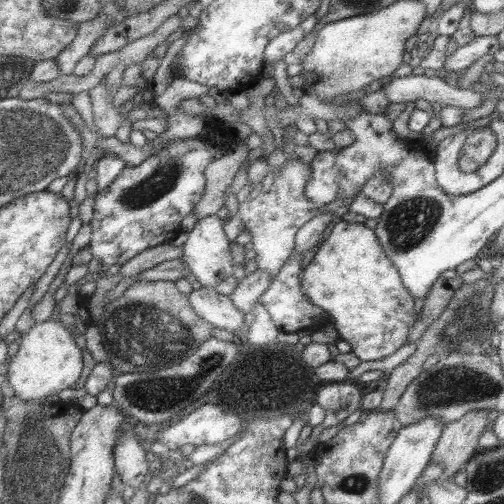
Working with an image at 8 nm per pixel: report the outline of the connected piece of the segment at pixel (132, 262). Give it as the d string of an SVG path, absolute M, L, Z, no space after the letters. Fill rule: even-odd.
M169 242L150 247L120 265L119 274L124 278L135 277L142 270L174 258L182 258L180 245Z

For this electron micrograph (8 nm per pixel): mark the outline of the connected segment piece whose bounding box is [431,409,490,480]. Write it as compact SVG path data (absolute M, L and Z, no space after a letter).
M475 409L461 418L444 424L441 436L435 442L431 460L442 464L443 478L451 480L455 472L478 451L478 438L488 423L490 409Z

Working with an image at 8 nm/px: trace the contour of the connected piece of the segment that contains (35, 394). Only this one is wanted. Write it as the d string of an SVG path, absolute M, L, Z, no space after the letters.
M51 319L35 323L19 338L18 351L6 367L8 393L22 401L40 401L63 388L70 388L81 376L81 349L74 341L75 332Z

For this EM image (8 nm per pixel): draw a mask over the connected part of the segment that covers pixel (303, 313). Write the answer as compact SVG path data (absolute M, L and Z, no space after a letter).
M293 252L280 268L280 271L272 278L267 290L258 298L258 302L265 305L265 311L269 313L273 325L282 332L297 332L297 330L307 328L311 324L323 326L330 323L329 316L325 311L309 302L302 293L301 282L297 277L301 268L301 259L301 255L295 255L295 252Z

